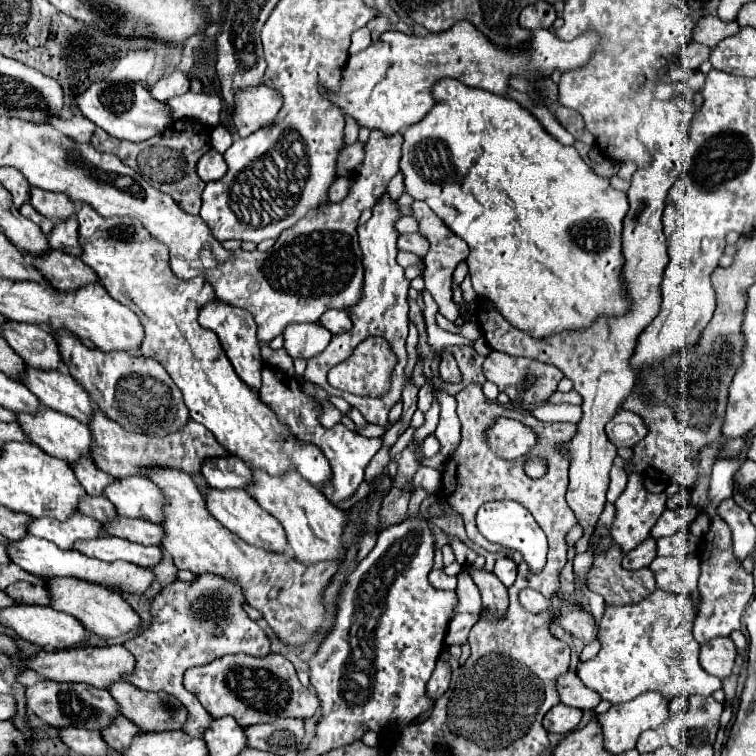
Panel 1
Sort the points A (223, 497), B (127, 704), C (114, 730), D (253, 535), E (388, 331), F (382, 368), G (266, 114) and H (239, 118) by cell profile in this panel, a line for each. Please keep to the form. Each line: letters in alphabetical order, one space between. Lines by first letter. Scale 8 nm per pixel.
A D
B
C
E
F
G H

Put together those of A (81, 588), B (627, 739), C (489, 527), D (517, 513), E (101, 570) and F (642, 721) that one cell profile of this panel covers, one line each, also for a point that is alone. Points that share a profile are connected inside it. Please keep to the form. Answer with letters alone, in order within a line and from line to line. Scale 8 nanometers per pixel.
A
B F
C D
E

